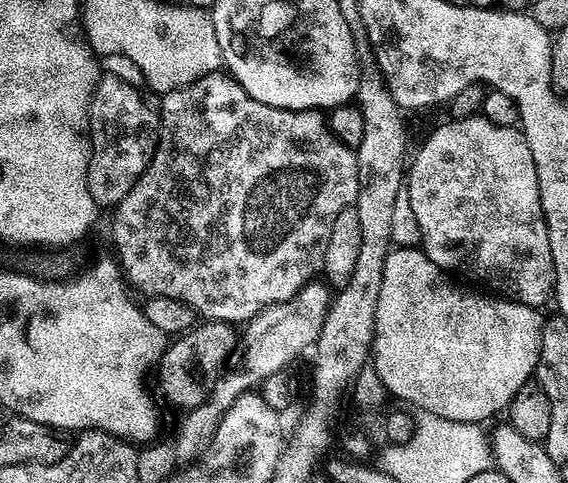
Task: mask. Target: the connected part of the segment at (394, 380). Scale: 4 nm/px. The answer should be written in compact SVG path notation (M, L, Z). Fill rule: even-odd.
M394 247L389 250L384 259L383 279L380 284L380 295L376 302L374 321L374 339L372 348L372 364L376 367L376 375L384 383L387 394L391 398L399 397L407 401L414 409L424 408L435 415L444 416L445 419L486 423L489 417L494 417L498 412L509 410L510 400L524 387L527 381L535 376L540 355L540 335L542 334L543 314L535 306L507 301L497 295L483 295L481 292L469 293L458 285L453 285L451 278L442 272L442 268L418 247Z

